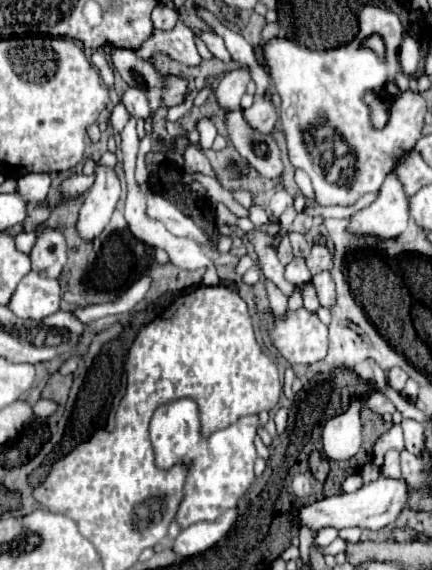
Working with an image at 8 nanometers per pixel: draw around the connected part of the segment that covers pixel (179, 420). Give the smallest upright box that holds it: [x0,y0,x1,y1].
[149,398,259,530]

